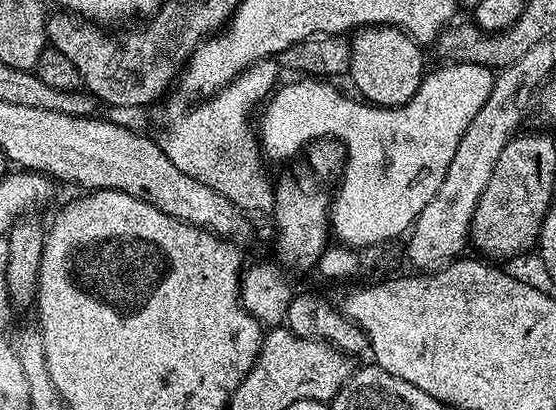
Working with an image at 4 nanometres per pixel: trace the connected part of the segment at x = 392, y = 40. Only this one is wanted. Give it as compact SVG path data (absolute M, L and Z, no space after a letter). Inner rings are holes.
M363 26L352 35L348 77L357 85L356 93L375 106L402 106L415 96L427 73L422 47L397 26Z

